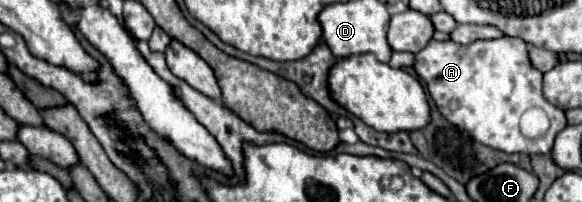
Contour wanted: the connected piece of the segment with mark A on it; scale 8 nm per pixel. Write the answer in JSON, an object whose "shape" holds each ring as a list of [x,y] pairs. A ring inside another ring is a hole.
{"shape":[[[500,36],[494,40],[474,40],[470,44],[430,40],[426,48],[414,54],[414,70],[426,84],[426,90],[436,108],[440,108],[440,114],[448,122],[470,132],[476,142],[488,144],[490,148],[508,154],[548,154],[552,150],[554,136],[566,128],[564,112],[546,102],[542,94],[544,74],[536,72],[536,68],[528,64],[528,44],[520,38]],[[530,108],[542,108],[550,120],[550,128],[538,138],[528,138],[520,130],[520,118]]]}

